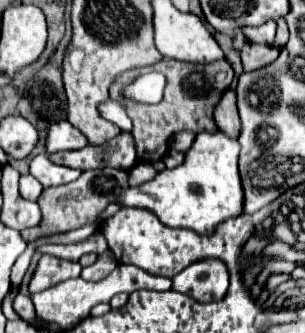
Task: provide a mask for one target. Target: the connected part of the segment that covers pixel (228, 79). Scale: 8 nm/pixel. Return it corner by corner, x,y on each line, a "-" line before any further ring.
162,59
160,63
144,69
132,69
120,75
116,83
110,87
110,97
114,101
122,99
122,89
132,83
138,75
148,73
148,71
160,71
166,75
166,89
164,89
164,101
156,105
148,103
126,103
126,113
134,123
132,137
136,139
136,147
140,151
140,161
152,163
152,161
162,161
162,157
170,151
170,139
172,135
180,131
194,131
194,133
216,133
218,125
214,123
214,107
220,103
224,91
230,87
234,79
234,71
228,61
216,61
208,65
196,65
196,63
180,63
174,59

